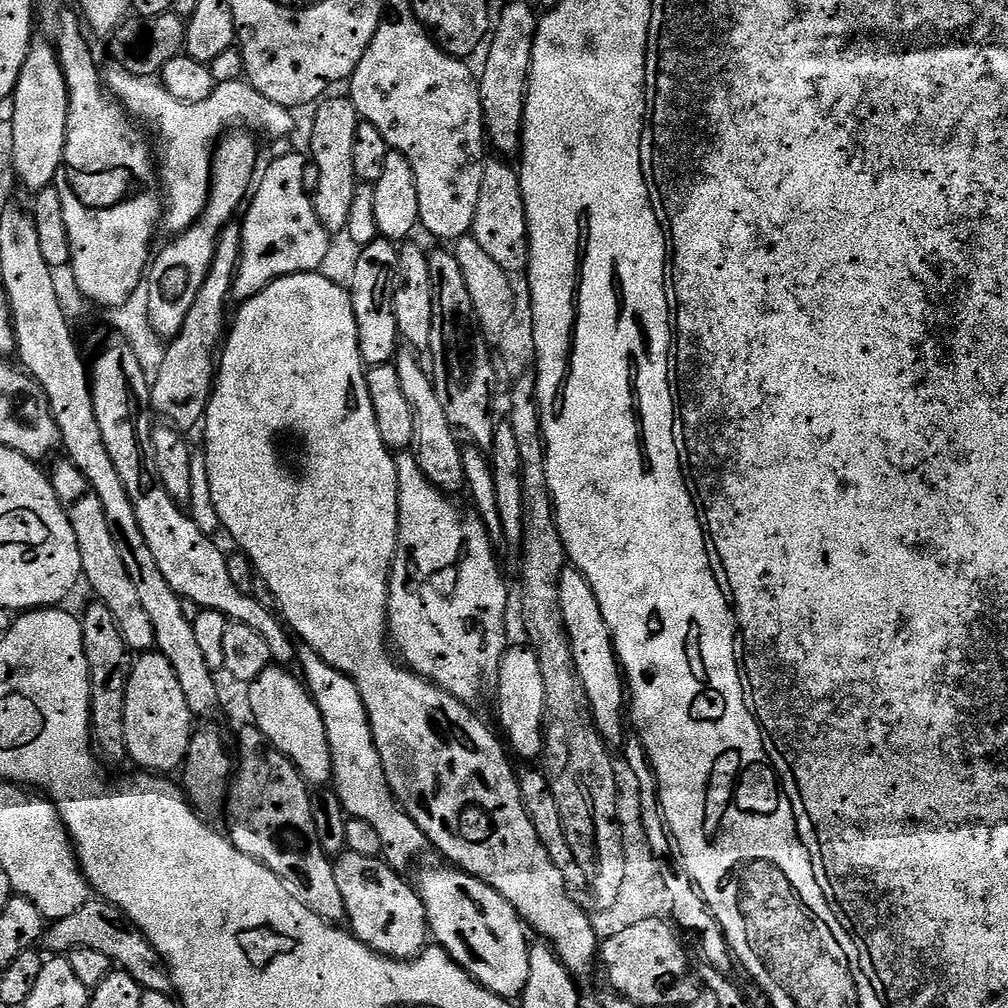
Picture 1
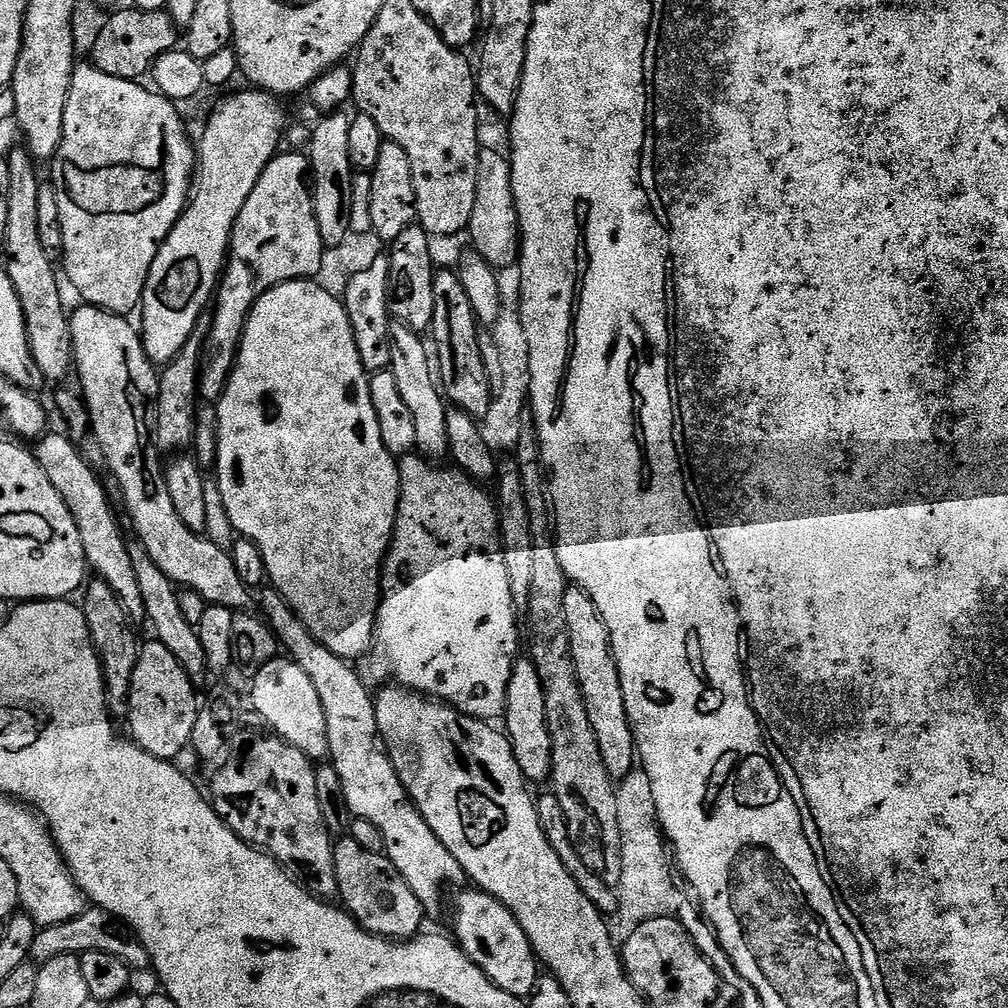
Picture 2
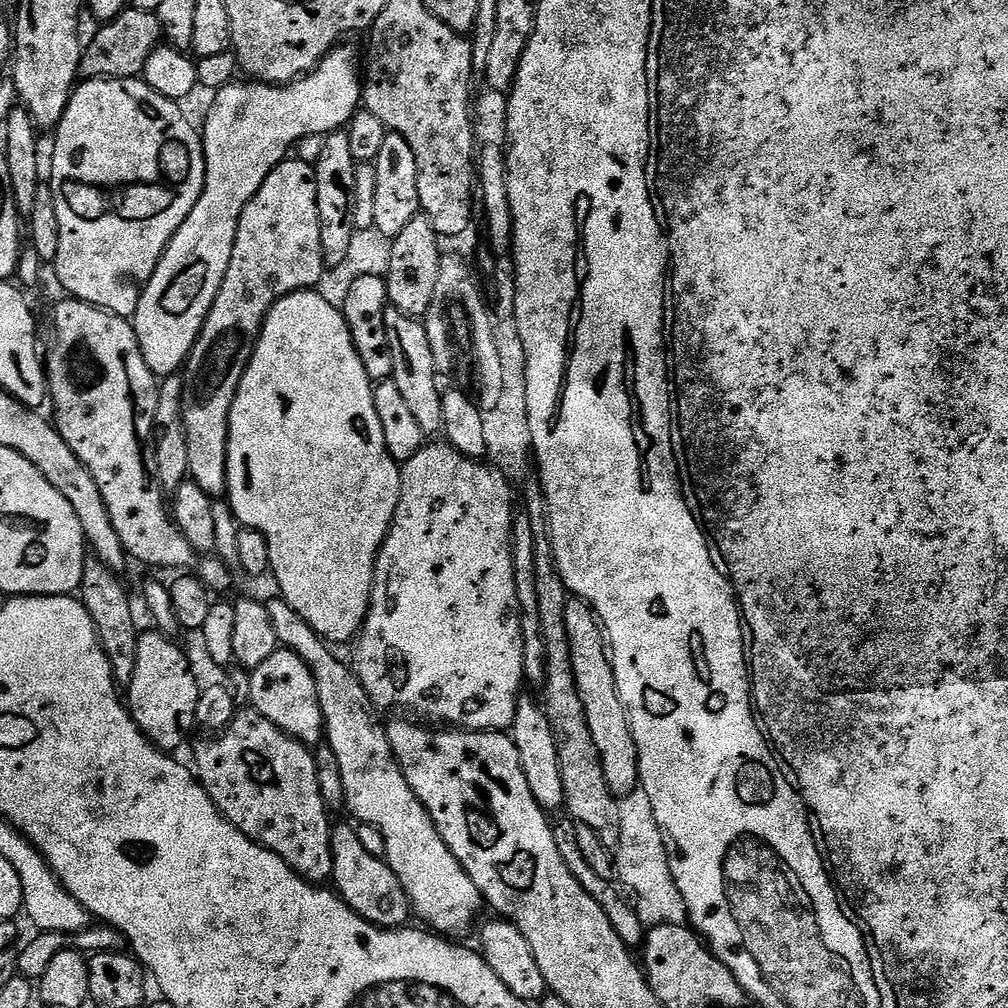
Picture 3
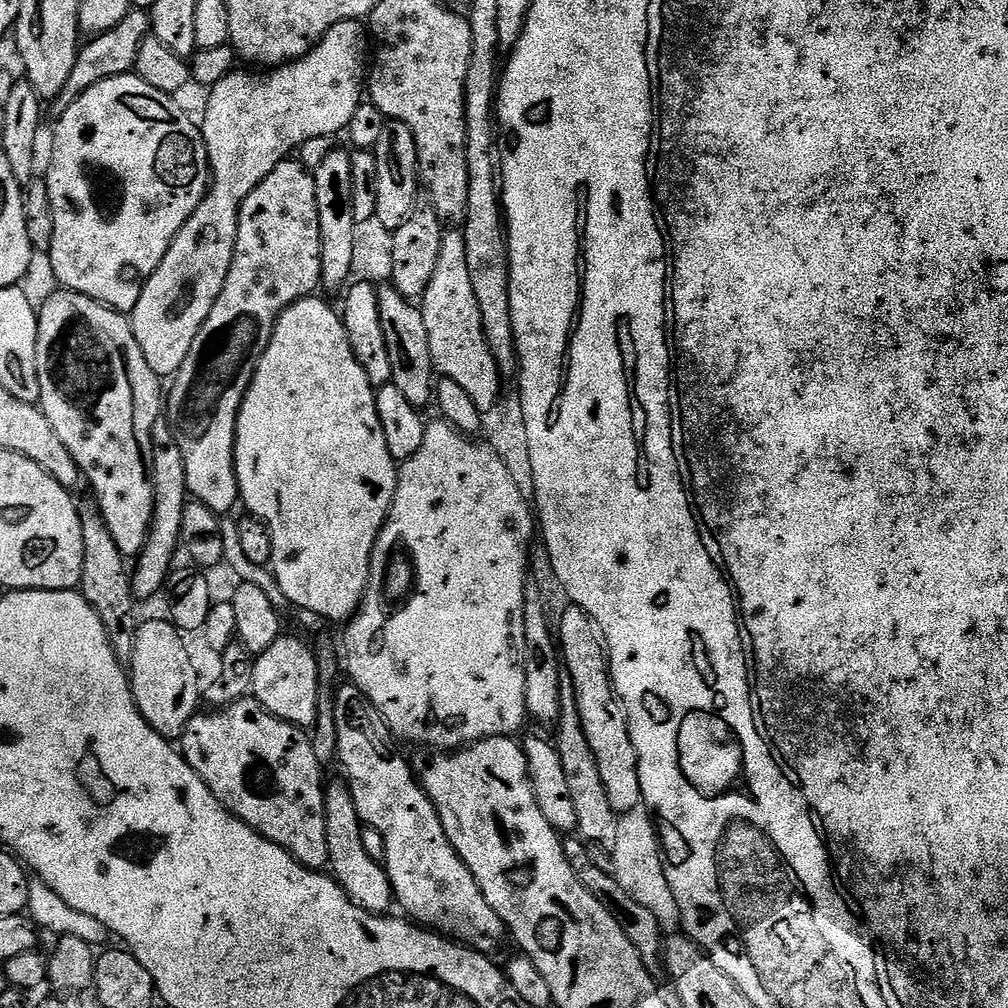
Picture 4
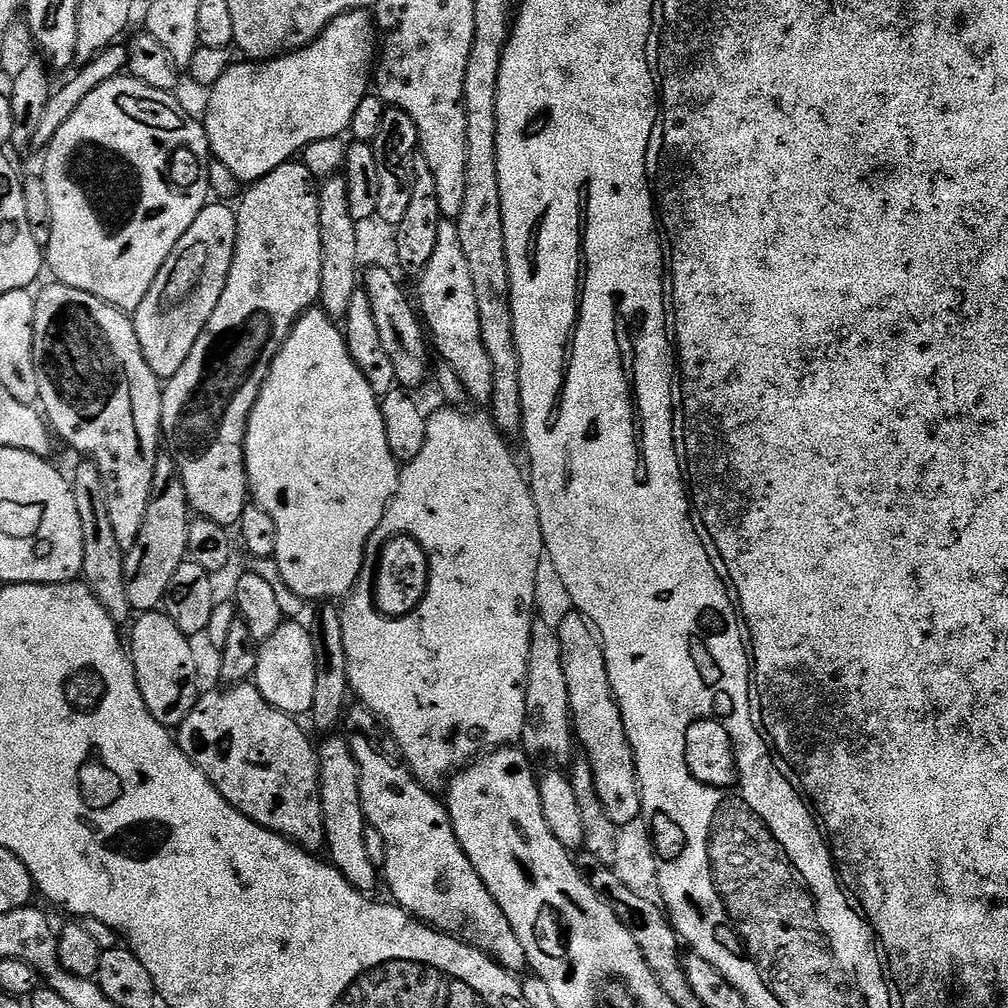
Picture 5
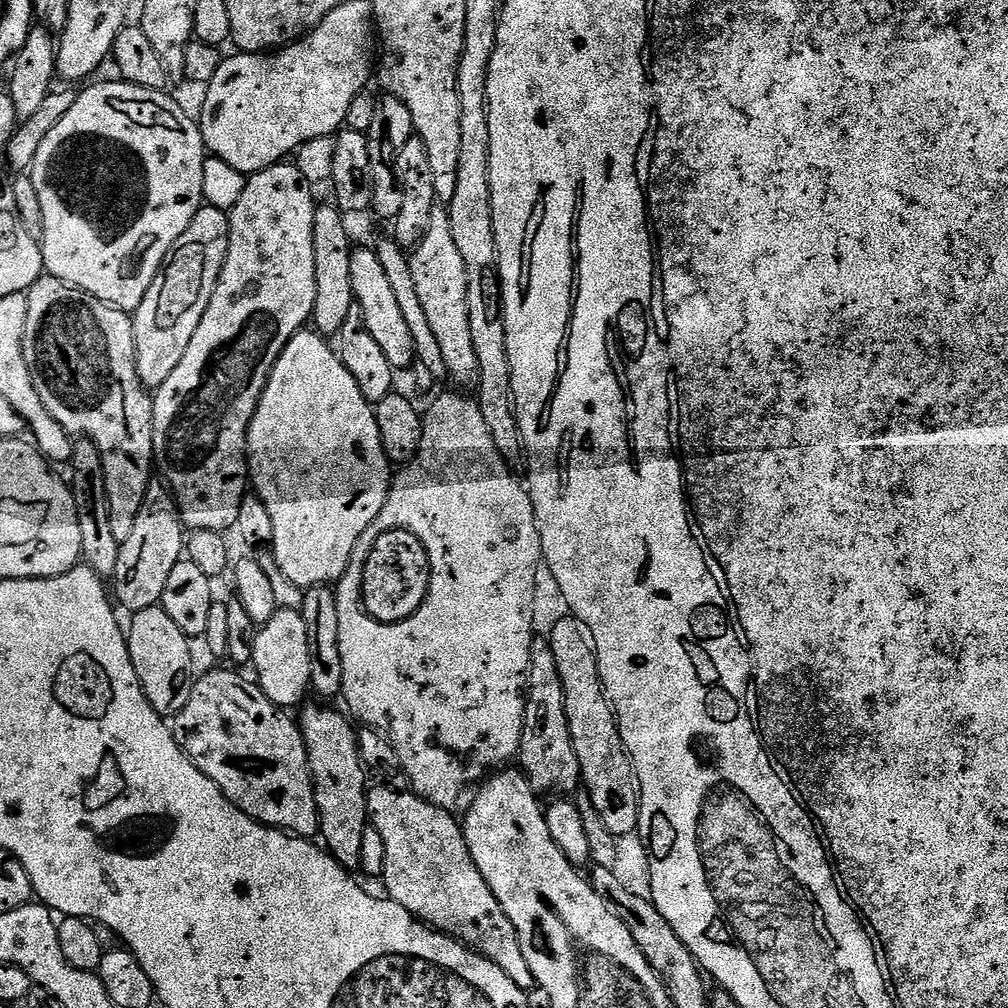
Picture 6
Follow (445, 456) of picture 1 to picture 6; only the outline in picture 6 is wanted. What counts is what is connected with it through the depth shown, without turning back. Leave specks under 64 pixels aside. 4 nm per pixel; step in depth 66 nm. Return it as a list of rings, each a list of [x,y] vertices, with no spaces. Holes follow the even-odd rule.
[[[353,247],[350,258],[350,286],[354,286],[355,307],[362,310],[362,316],[366,318],[366,328],[378,341],[382,354],[390,362],[393,370],[400,368],[411,369],[417,363],[414,350],[414,338],[410,336],[410,326],[406,326],[406,317],[398,306],[398,297],[394,295],[394,289],[386,278],[386,270],[382,262],[378,262],[378,254],[371,247]]]

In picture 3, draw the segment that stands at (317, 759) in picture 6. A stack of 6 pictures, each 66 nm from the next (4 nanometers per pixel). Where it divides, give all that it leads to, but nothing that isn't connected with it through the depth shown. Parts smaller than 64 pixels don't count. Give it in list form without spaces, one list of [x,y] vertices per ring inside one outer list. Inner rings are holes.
[[[337,823],[333,827],[332,880],[340,899],[345,900],[350,910],[358,913],[363,920],[377,924],[379,928],[398,928],[409,923],[408,895],[406,890],[402,890],[402,882],[398,882],[398,874],[394,874],[381,857],[369,854],[362,847],[353,825]]]

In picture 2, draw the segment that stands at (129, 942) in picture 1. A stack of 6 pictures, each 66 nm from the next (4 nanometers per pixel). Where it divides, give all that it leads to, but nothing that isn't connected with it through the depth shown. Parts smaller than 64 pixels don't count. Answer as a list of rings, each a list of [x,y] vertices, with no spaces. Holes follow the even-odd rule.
[[[95,906],[85,907],[84,913],[70,922],[62,922],[58,926],[40,928],[34,938],[34,946],[30,953],[31,959],[37,965],[50,962],[50,958],[59,956],[79,956],[81,952],[102,950],[102,954],[114,954],[114,958],[122,958],[133,970],[147,969],[150,961],[146,950],[132,929],[125,926],[106,910]]]

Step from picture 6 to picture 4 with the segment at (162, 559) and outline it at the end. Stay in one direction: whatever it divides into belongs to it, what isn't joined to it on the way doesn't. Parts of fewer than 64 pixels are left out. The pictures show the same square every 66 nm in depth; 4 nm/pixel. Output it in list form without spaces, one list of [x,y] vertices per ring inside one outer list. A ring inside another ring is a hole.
[[[161,418],[156,421],[152,431],[152,449],[154,450],[154,462],[152,463],[154,514],[144,548],[139,556],[135,557],[134,567],[130,572],[132,594],[140,602],[158,595],[159,592],[161,595],[162,589],[167,585],[169,575],[174,568],[172,559],[176,556],[176,548],[178,552],[181,547],[182,514],[190,499],[186,482],[186,462],[182,462],[182,450],[178,450],[176,439],[172,437],[172,428],[167,419]]]

